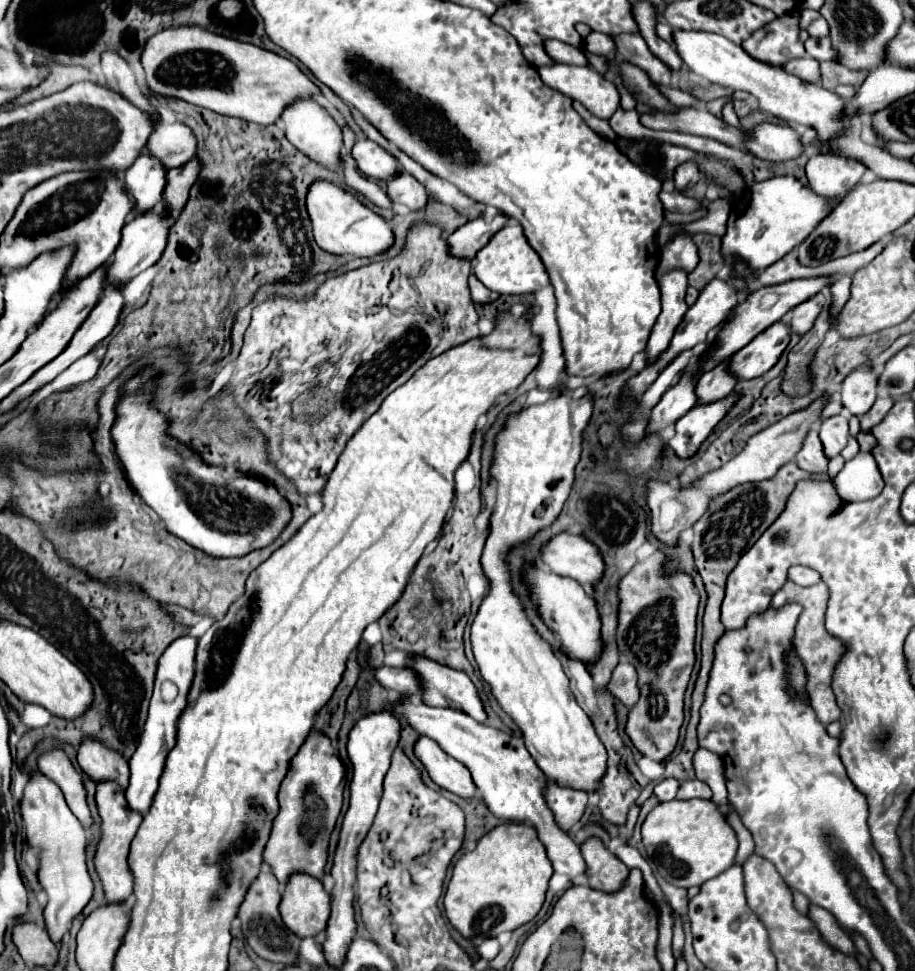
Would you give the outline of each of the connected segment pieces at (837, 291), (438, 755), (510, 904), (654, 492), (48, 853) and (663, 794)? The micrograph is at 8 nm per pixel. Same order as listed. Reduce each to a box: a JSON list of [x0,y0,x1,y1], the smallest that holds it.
[[830,274,852,322],[416,736,476,798],[444,821,552,938],[648,392,830,544],[20,774,92,946],[654,778,680,802]]

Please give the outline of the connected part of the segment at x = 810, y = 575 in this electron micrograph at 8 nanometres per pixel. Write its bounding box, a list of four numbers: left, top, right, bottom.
[788,566,820,586]

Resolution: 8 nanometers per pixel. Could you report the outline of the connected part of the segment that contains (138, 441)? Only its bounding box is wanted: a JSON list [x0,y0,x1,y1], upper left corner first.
[112,370,290,558]

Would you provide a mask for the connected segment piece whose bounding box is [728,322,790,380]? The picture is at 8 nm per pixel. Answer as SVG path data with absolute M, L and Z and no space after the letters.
M776 322L730 358L728 372L738 380L758 378L778 362L788 342L790 342L788 324Z

